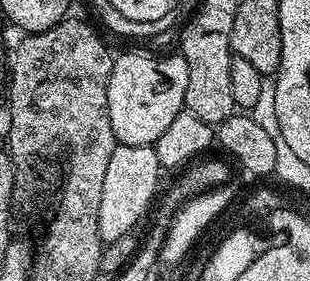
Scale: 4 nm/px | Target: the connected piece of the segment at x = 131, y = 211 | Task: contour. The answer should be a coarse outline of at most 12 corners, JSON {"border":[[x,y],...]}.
{"border":[[116,146],[97,229],[104,244],[138,228],[156,202],[154,146]]}

